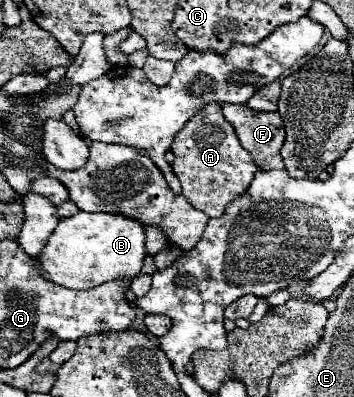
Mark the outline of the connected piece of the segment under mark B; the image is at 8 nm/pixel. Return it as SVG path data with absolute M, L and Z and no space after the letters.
M79 211L77 215L59 221L47 241L47 247L37 259L43 265L45 279L69 289L89 289L113 279L127 277L127 281L131 281L139 277L145 257L147 249L143 223L123 215Z

